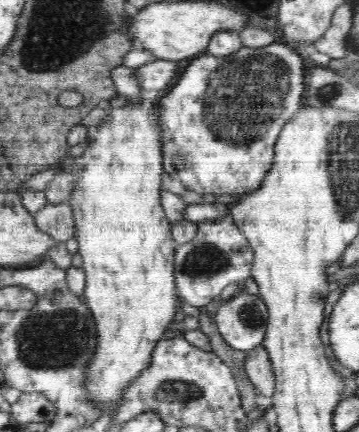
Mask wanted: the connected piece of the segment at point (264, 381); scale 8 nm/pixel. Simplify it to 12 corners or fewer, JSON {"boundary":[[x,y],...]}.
{"boundary":[[263,345],[248,352],[244,368],[257,393],[271,397],[275,376]]}

